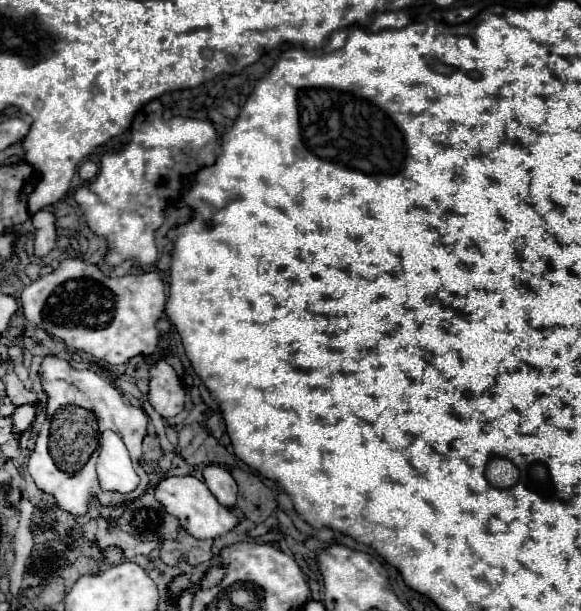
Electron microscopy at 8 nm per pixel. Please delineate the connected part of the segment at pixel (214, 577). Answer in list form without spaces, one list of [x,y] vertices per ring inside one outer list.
[[[214,566],[214,568],[210,568],[210,570],[208,570],[208,574],[204,576],[204,580],[202,580],[200,584],[202,584],[202,588],[216,586],[216,584],[220,584],[222,576],[224,576],[224,568],[222,568],[222,566]]]

